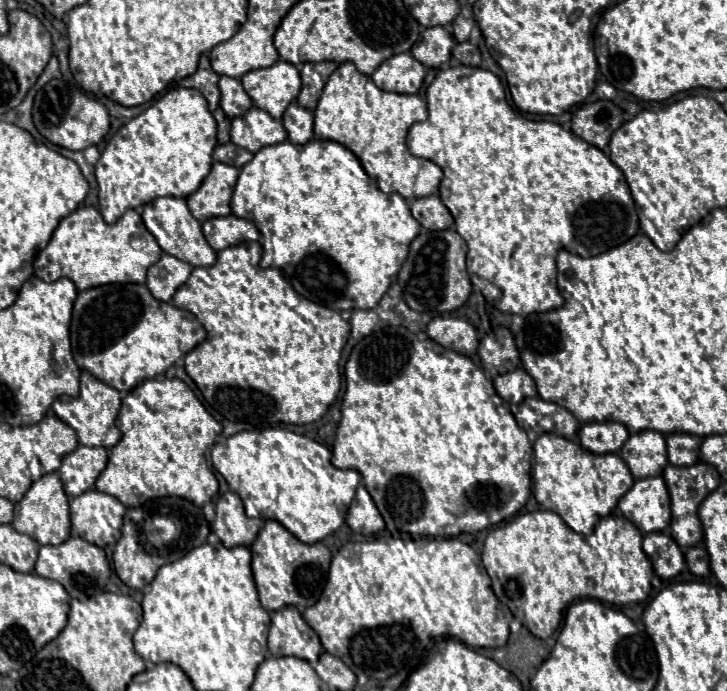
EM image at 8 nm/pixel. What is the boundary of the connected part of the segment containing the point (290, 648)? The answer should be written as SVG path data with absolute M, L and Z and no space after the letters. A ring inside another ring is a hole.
M286 606L272 614L268 648L274 656L296 656L310 664L316 664L322 654L318 634L306 624L294 606Z

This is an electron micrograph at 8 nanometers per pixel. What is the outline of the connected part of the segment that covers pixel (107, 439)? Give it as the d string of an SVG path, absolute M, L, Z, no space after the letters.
M82 372L80 376L80 396L70 398L62 396L52 404L54 414L72 426L78 434L78 442L84 446L102 446L102 448L112 448L120 440L120 430L116 428L116 416L120 410L120 392L100 380L96 380L92 374Z

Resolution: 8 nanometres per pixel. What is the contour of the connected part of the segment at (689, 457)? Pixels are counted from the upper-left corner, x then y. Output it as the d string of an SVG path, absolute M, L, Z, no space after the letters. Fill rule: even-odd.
M668 434L666 444L672 466L692 466L698 462L702 438L692 434Z

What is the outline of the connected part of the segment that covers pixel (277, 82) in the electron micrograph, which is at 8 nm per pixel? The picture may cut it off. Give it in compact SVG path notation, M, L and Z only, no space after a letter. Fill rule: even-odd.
M278 60L274 66L252 70L242 76L242 86L254 100L254 106L266 110L274 118L282 118L290 102L300 94L300 72L296 66Z

